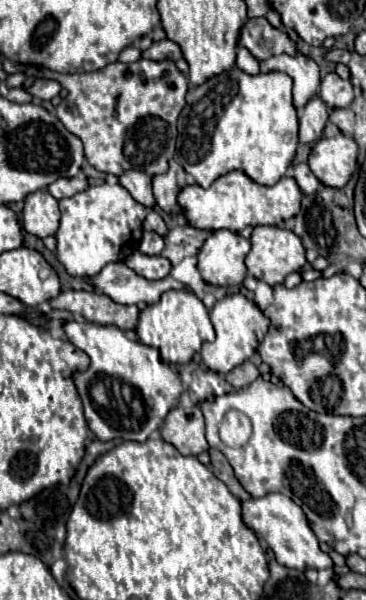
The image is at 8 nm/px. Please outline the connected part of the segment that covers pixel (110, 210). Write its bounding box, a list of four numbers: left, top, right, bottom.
[57,184,149,278]

